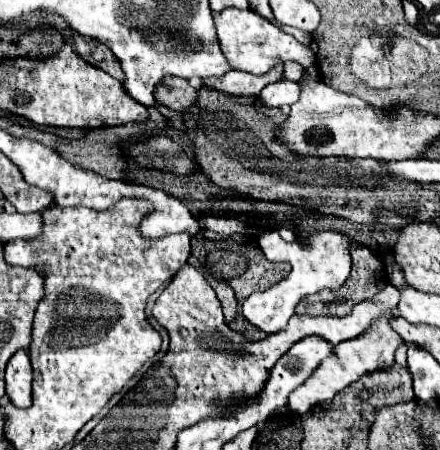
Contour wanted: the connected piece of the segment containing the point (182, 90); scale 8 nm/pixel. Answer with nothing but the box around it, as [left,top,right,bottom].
[155,77,197,113]

